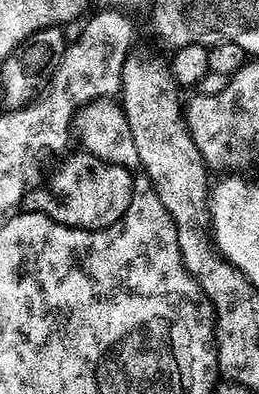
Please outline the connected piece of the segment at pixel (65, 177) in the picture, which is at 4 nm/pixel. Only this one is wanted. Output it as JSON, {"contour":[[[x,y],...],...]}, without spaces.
{"contour":[[[88,153],[80,154],[71,156],[42,187],[34,186],[26,191],[24,210],[35,211],[57,223],[84,231],[98,231],[119,222],[133,200],[134,172],[128,167],[108,163],[106,159]]]}

